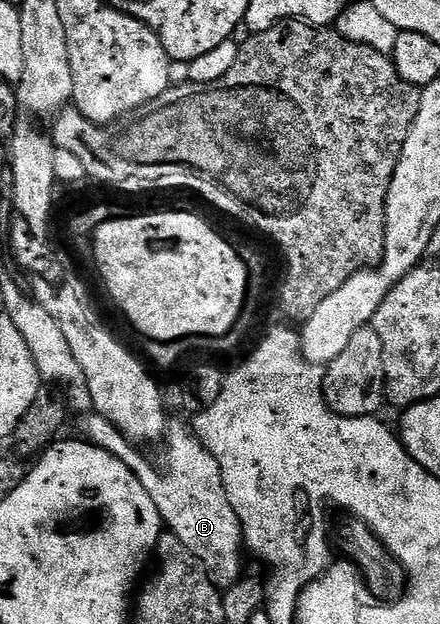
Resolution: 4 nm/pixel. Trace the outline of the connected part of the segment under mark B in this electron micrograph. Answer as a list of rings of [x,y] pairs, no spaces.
[[[94,412],[88,413],[87,418],[83,422],[83,434],[82,437],[88,442],[92,442],[94,446],[100,446],[105,452],[109,452],[113,456],[117,456],[117,460],[124,462],[128,468],[135,473],[141,480],[141,484],[145,488],[145,492],[149,492],[149,496],[153,496],[153,504],[157,504],[157,512],[163,518],[163,525],[170,533],[177,536],[177,540],[181,540],[181,544],[185,544],[185,548],[189,548],[189,552],[193,552],[193,556],[197,556],[197,560],[201,560],[201,564],[209,572],[211,577],[211,583],[219,587],[220,591],[229,589],[231,586],[236,586],[239,583],[239,579],[244,577],[245,570],[243,570],[243,554],[245,555],[245,543],[243,541],[243,529],[241,524],[237,520],[237,512],[233,512],[233,504],[229,504],[229,496],[225,492],[225,484],[223,483],[223,477],[221,476],[221,464],[217,464],[215,457],[207,451],[201,444],[201,440],[196,436],[194,429],[190,425],[187,426],[175,426],[175,424],[168,425],[167,433],[165,435],[165,447],[167,451],[163,454],[163,467],[154,466],[145,455],[142,454],[140,447],[136,443],[131,442],[125,437],[118,428],[108,420],[105,416],[96,414]]]

